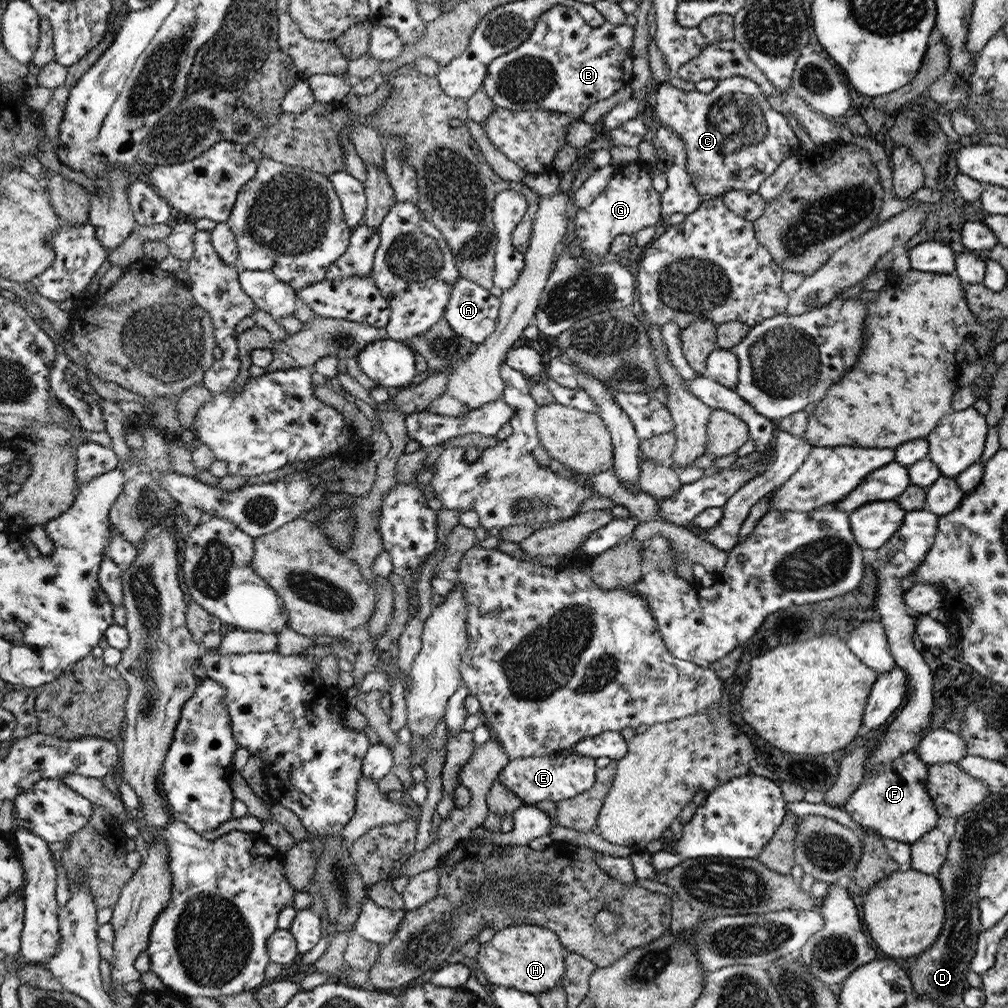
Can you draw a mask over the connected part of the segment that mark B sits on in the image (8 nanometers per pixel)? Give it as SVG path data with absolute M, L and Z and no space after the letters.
M557 4L540 16L532 34L518 48L488 65L482 88L499 108L543 108L580 119L588 106L631 83L633 38L630 26L605 21L594 28L575 8Z

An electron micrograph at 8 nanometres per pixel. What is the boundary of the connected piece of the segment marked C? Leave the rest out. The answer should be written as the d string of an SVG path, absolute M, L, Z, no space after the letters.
M744 76L720 79L712 92L686 92L669 83L662 83L652 97L656 116L665 127L676 131L685 142L687 171L702 200L707 201L731 190L757 192L759 186L784 160L798 153L801 144L787 118L771 107L760 85Z

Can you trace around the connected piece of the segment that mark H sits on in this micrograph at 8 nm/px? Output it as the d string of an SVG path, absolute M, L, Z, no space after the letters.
M521 924L496 931L490 941L480 945L476 960L492 984L538 994L560 985L566 970L564 957L567 951L553 930Z

